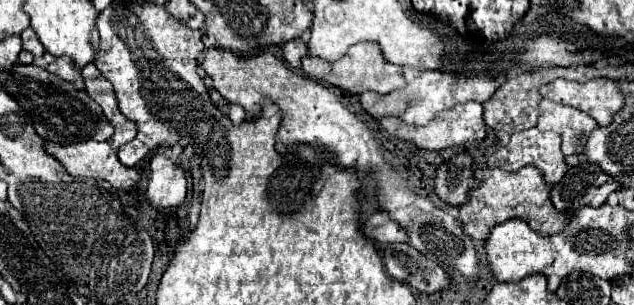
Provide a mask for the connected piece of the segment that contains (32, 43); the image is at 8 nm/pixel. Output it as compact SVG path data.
M30 27L20 37L22 37L22 43L24 43L24 49L30 51L34 55L34 59L38 59L38 57L42 57L46 53L44 45L38 41L38 35Z

